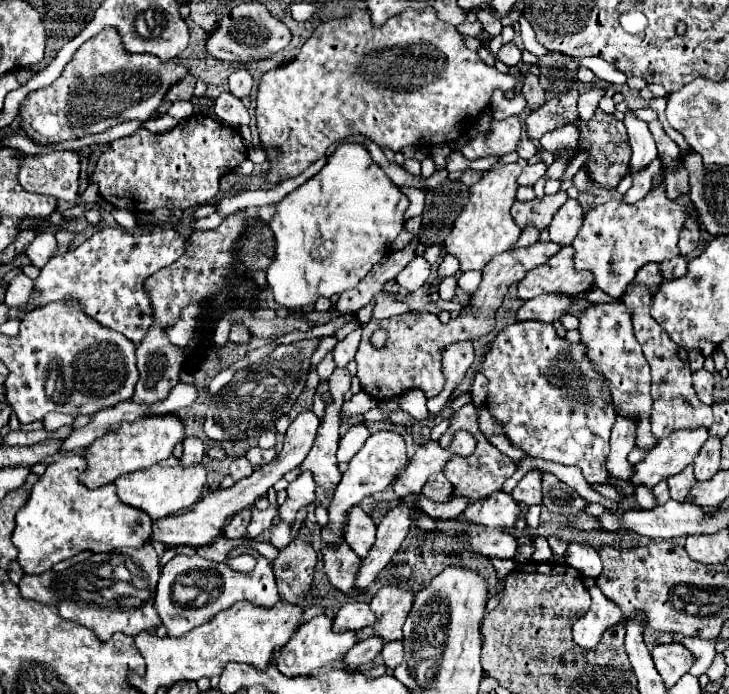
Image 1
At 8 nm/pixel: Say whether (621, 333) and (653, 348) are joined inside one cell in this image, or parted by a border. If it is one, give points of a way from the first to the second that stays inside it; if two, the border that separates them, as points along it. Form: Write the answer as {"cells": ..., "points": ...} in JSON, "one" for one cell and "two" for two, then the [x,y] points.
{"cells":"two","points":[[622,301],[622,303],[626,304],[626,307],[633,311],[633,332],[637,342],[642,346],[644,357],[651,371],[651,428]]}

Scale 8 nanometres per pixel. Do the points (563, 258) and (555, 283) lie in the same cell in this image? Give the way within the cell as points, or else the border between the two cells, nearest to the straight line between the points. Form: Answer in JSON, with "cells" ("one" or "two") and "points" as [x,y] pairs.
{"cells":"one","points":[[562,272]]}

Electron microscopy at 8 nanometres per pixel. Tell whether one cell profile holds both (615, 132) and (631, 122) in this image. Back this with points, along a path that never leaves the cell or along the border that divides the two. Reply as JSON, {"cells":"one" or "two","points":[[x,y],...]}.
{"cells":"two","points":[[623,121],[627,129],[629,144],[631,147],[629,175]]}

